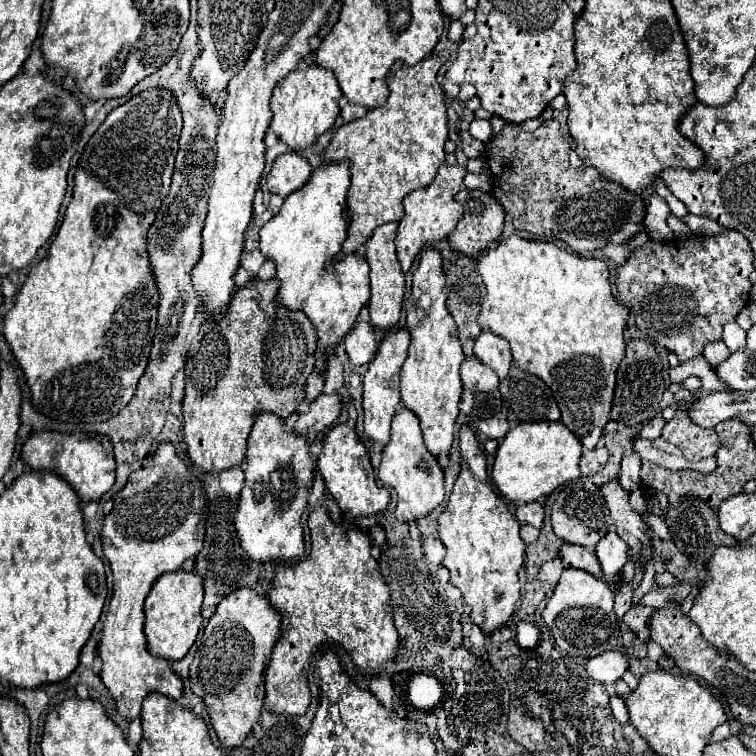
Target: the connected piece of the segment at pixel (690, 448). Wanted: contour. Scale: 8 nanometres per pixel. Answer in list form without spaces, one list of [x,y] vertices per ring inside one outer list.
[[[678,407],[674,419],[664,425],[662,439],[676,445],[688,461],[700,461],[700,459],[712,457],[718,449],[716,431],[690,423],[682,407]]]

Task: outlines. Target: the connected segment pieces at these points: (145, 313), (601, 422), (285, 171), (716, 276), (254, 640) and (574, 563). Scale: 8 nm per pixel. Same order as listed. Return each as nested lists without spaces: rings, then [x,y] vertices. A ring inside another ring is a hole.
[[[148,89],[140,95],[134,95],[128,103],[116,107],[106,121],[98,127],[98,131],[90,137],[90,141],[86,143],[86,149],[80,157],[80,163],[76,167],[76,177],[74,177],[74,193],[72,193],[72,201],[66,207],[64,213],[64,221],[58,229],[56,239],[52,241],[48,255],[30,271],[26,283],[22,285],[22,289],[16,295],[14,307],[4,315],[4,339],[10,345],[14,359],[18,363],[18,367],[22,369],[24,377],[26,377],[26,385],[30,389],[32,395],[32,405],[38,413],[42,413],[48,419],[54,421],[64,421],[64,423],[100,423],[106,421],[114,415],[118,415],[132,399],[134,391],[136,391],[136,383],[142,377],[146,363],[148,363],[148,355],[150,355],[150,347],[152,347],[152,337],[154,337],[154,329],[156,329],[156,309],[158,309],[158,291],[156,285],[152,283],[152,273],[148,271],[148,253],[146,253],[146,231],[152,225],[152,221],[156,219],[156,213],[160,209],[162,199],[168,195],[168,187],[170,187],[170,177],[174,171],[174,157],[178,153],[178,137],[180,137],[180,129],[182,129],[182,115],[178,111],[176,99],[172,97],[172,93],[164,91],[164,89]]]
[[[510,235],[510,237],[502,239],[498,243],[498,247],[490,249],[486,255],[480,257],[476,271],[478,271],[478,275],[482,277],[482,281],[486,285],[486,297],[482,301],[480,315],[478,315],[478,323],[480,323],[482,331],[492,331],[494,335],[504,337],[510,343],[514,365],[518,369],[522,369],[522,371],[528,371],[528,373],[540,377],[552,389],[552,395],[554,395],[554,399],[556,399],[556,403],[558,403],[558,407],[562,411],[562,423],[580,439],[584,449],[594,449],[598,439],[600,439],[600,435],[602,435],[604,425],[610,421],[612,393],[614,393],[614,387],[616,387],[616,369],[618,369],[620,361],[624,359],[624,349],[626,349],[624,347],[624,327],[626,327],[626,319],[628,319],[628,309],[618,305],[616,297],[612,295],[608,265],[602,259],[586,259],[586,257],[580,257],[576,253],[570,253],[570,251],[566,251],[562,247],[556,247],[550,241],[524,239],[524,237],[518,237],[518,235]]]
[[[288,151],[276,157],[270,175],[268,175],[268,191],[272,195],[288,197],[290,193],[298,191],[308,183],[312,169],[304,157],[294,151]]]
[[[724,231],[720,235],[692,235],[680,241],[660,243],[650,241],[644,247],[638,247],[624,265],[618,265],[616,285],[622,301],[628,301],[630,309],[636,315],[636,327],[652,343],[664,345],[668,351],[674,351],[680,363],[686,363],[704,353],[706,343],[722,339],[722,327],[728,321],[734,321],[742,307],[750,301],[752,283],[748,275],[754,271],[754,255],[744,235],[738,231]]]
[[[252,589],[226,595],[210,617],[190,665],[190,685],[210,713],[218,741],[226,749],[240,747],[260,717],[264,703],[264,667],[280,637],[280,613]]]
[[[562,543],[560,547],[560,559],[564,567],[574,567],[574,569],[582,569],[588,571],[596,577],[602,577],[600,573],[600,563],[596,559],[596,555],[580,545],[570,545],[570,543]]]

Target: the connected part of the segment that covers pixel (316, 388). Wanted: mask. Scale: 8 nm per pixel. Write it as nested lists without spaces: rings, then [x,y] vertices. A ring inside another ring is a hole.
[[[312,371],[312,375],[308,375],[308,381],[306,381],[306,403],[312,403],[324,389],[324,379],[320,379],[320,373],[318,371]]]

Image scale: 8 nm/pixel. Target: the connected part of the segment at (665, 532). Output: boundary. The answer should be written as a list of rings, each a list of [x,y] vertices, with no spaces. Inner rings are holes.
[[[645,514],[645,518],[647,518],[646,523],[651,527],[656,538],[660,540],[672,539],[672,534],[660,516]]]

